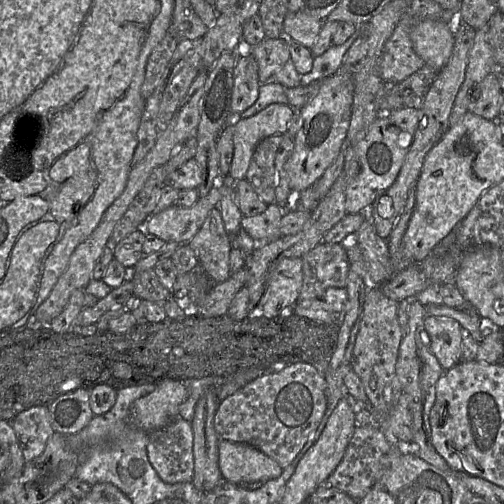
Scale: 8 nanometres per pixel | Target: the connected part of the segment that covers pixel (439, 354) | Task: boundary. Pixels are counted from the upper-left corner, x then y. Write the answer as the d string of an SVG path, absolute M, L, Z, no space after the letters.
M429 316L424 321L430 337L430 348L444 371L462 361L464 331L460 324L449 317Z

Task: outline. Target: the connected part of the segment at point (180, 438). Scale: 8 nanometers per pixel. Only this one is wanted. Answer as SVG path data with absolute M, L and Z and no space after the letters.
M181 417L149 433L148 459L164 482L175 484L192 481L193 440L191 422Z

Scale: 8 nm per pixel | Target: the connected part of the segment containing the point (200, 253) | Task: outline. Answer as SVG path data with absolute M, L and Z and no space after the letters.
M211 210L195 236L187 243L195 252L199 267L213 283L223 283L231 275L231 236L226 232L221 210Z

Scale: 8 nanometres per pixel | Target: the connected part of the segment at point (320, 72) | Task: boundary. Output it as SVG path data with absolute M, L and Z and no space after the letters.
M356 32L341 46L331 46L324 54L313 59L311 72L301 76L301 86L334 76L343 66L343 58L359 36Z

